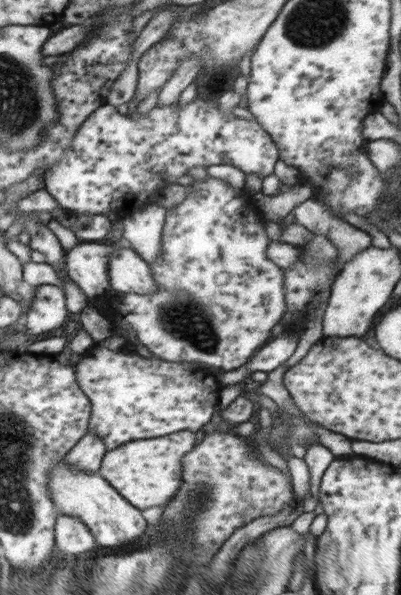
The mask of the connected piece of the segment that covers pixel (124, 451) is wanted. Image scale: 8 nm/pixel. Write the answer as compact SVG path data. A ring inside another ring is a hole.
M180 431L158 439L135 439L114 451L107 451L97 474L116 491L122 491L122 495L142 511L166 505L182 485L182 457L194 449L194 439L196 433L192 431Z

